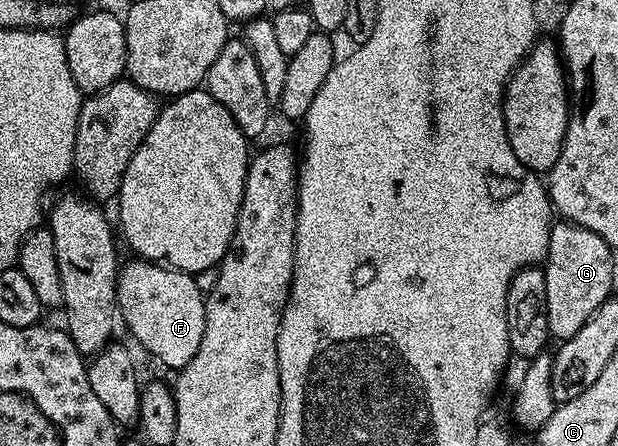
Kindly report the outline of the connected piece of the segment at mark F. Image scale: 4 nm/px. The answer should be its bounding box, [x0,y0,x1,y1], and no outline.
[117,260,205,372]

